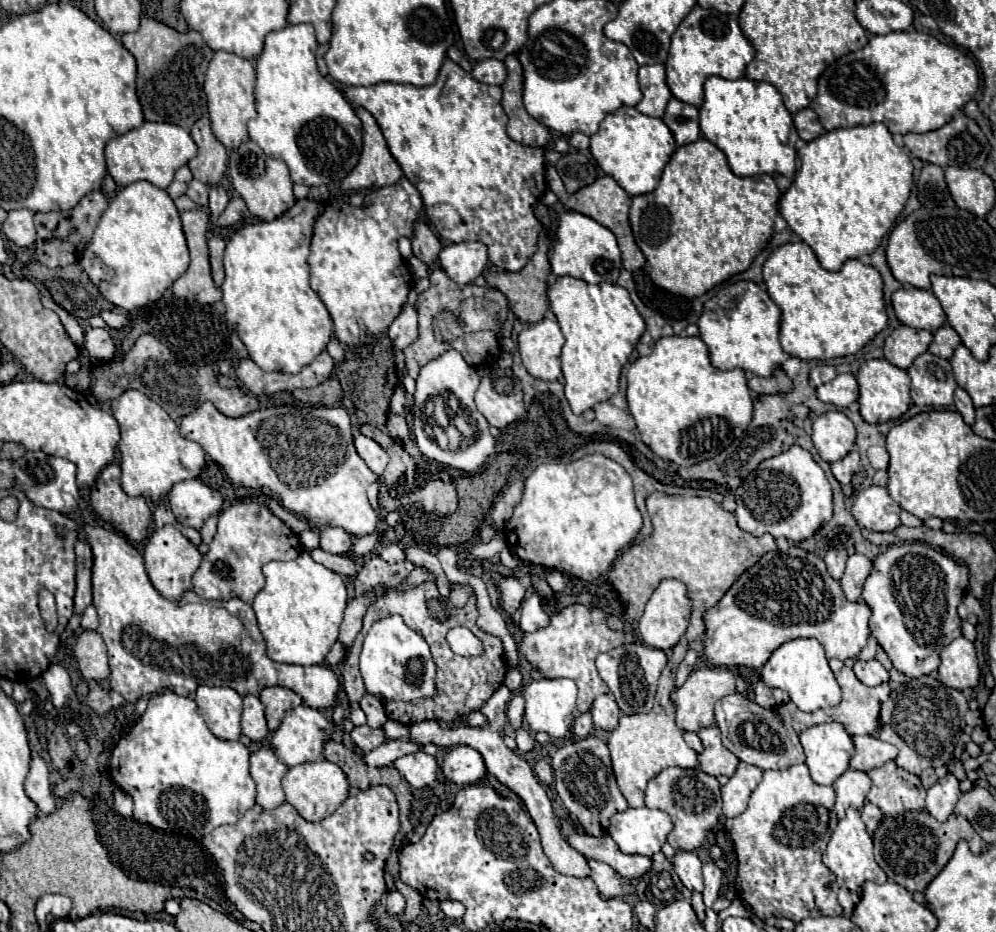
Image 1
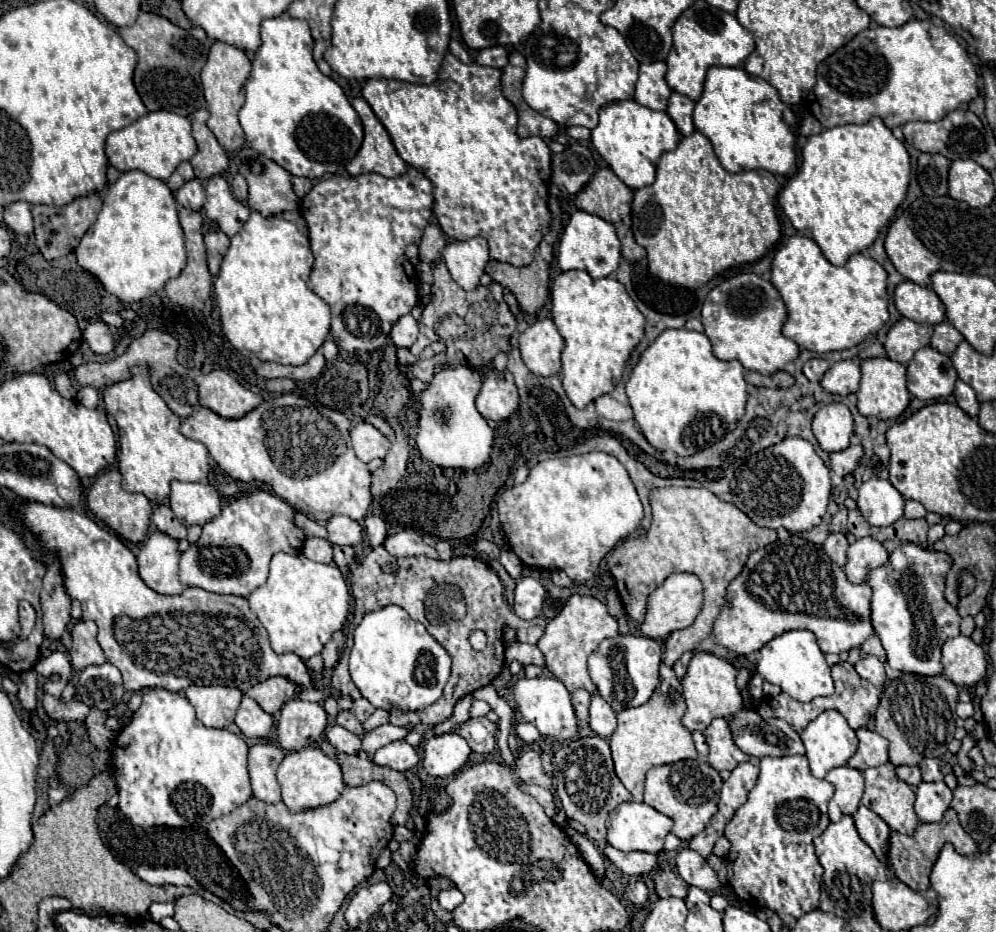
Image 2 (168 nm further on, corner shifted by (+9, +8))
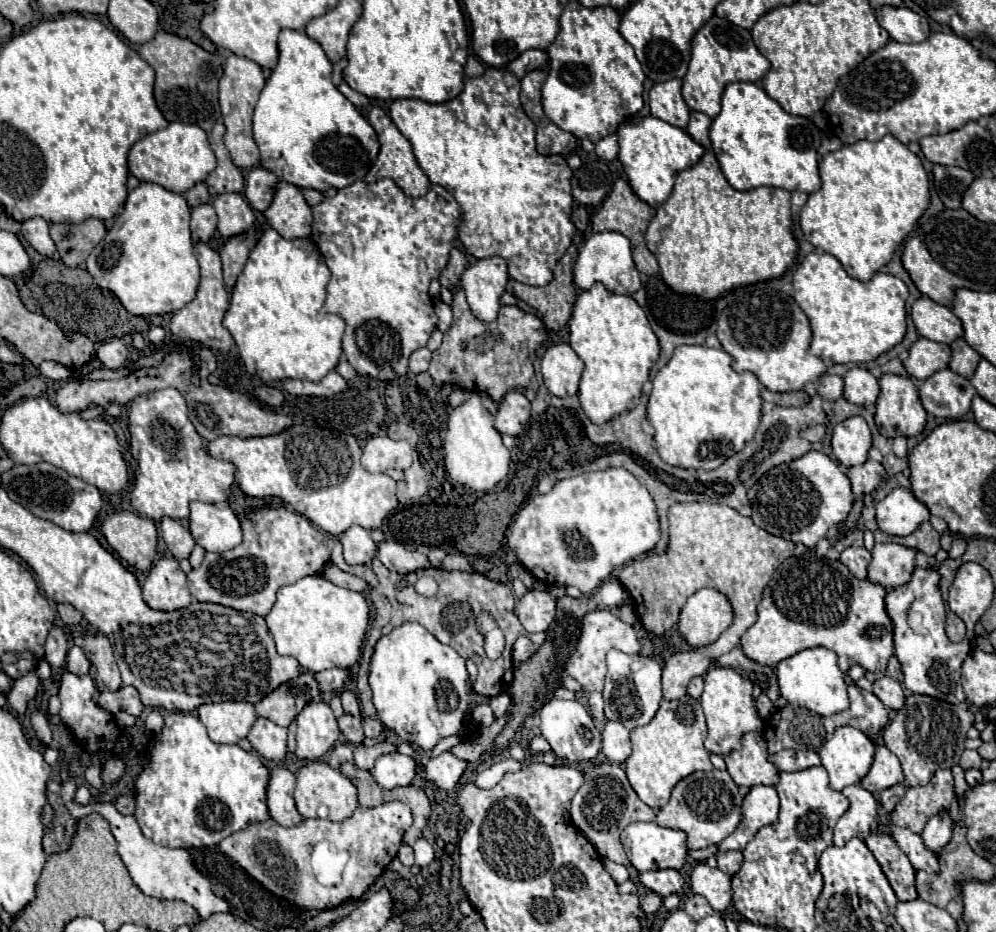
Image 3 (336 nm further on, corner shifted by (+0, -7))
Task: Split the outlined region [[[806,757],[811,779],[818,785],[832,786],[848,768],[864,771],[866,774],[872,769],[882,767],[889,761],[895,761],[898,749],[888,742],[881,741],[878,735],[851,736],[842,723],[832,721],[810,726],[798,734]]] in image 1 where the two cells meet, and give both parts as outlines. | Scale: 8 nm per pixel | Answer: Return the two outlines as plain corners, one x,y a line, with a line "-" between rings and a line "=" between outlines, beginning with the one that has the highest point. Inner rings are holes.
837,721
810,726
798,736
811,779
818,785
832,786
854,756
852,736
=
878,735
852,736
852,741
855,753
850,758
849,768
864,771
866,774
889,761
895,761
898,755
898,749
881,741

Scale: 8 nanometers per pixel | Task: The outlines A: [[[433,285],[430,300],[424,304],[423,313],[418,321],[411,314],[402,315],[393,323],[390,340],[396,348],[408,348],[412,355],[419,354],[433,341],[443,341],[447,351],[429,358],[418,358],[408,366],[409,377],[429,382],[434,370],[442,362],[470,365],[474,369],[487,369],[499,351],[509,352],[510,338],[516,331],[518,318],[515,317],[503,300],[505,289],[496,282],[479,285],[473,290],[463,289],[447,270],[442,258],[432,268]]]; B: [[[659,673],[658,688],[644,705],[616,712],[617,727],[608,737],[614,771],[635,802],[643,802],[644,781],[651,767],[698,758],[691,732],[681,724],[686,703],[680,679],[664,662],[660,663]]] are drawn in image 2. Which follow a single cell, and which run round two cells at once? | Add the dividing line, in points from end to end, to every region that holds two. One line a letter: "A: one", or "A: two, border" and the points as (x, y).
A: two, border (418, 321), (417, 336), (408, 348)
B: one

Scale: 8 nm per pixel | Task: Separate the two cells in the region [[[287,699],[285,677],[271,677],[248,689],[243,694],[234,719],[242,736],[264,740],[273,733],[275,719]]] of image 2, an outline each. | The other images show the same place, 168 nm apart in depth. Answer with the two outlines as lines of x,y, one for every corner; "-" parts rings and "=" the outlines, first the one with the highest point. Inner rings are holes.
271,677
262,683
257,683
246,691
246,695
257,701
259,707
269,713
274,719
278,718
287,695
287,679
285,677
=
243,694
234,719
234,723
241,730
242,736
264,740
268,734
273,733
274,722
274,717
265,713
257,701

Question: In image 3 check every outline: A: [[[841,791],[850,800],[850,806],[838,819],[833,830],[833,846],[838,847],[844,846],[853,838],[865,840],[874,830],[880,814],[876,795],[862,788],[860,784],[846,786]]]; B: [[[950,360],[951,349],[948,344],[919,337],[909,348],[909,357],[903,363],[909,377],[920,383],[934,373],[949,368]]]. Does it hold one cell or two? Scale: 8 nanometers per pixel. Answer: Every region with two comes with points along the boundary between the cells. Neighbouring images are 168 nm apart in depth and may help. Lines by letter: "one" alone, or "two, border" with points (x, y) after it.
A: one
B: one

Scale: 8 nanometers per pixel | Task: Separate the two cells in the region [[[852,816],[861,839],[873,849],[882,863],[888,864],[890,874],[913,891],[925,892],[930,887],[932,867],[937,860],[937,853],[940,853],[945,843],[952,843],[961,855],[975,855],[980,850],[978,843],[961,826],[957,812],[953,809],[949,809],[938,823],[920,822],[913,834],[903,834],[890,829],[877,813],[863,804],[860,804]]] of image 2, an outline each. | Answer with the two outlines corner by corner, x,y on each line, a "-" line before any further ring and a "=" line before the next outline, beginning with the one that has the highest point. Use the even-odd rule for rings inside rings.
860,804
852,816
861,839
873,849
879,860
886,864
886,842
889,842
892,829
877,813
863,804
=
949,809
938,823
920,822
913,834
891,830
889,842
886,842
886,862
890,874
913,891
925,892
930,887
930,873
937,853
940,853
945,843
952,843
961,855
975,855
980,850
978,843
961,826
957,812
953,809

